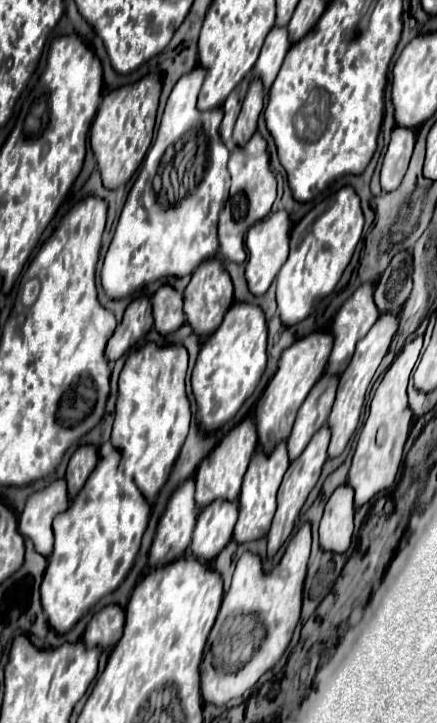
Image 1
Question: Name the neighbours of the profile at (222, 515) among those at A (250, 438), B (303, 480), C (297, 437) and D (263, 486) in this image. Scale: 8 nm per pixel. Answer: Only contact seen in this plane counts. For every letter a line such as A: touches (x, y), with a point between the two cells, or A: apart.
A: touches (218, 498)
B: apart
C: apart
D: touches (236, 520)

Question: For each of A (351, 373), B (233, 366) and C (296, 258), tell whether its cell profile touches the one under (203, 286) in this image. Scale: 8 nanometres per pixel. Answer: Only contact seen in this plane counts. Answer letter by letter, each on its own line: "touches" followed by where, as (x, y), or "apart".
A: apart
B: touches (221, 321)
C: apart

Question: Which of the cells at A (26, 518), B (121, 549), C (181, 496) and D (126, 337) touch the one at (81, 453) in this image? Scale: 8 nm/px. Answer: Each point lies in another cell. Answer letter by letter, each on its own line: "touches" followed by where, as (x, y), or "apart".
A: touches (66, 488)
B: touches (88, 476)
C: apart
D: apart

